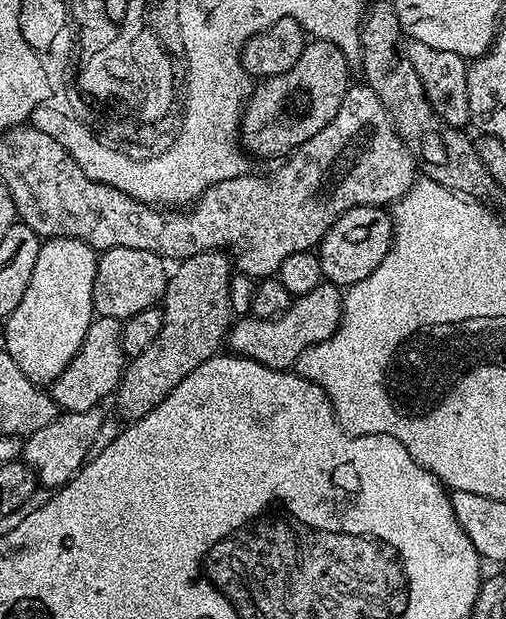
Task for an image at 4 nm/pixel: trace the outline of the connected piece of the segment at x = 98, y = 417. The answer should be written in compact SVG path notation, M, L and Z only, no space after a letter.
M101 407L86 411L61 411L51 425L43 425L43 429L31 433L24 440L23 461L33 470L40 486L58 489L76 477L86 464L87 451L94 444L94 436L97 436L99 425L106 416Z

